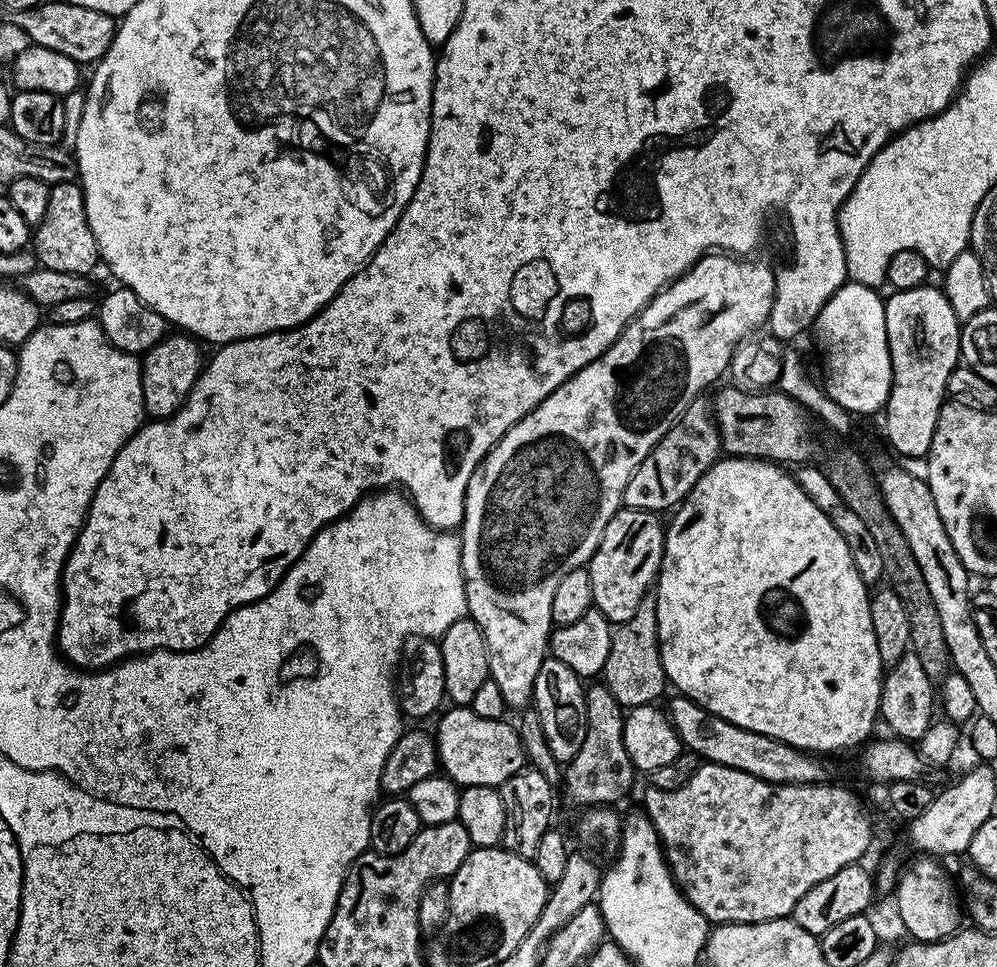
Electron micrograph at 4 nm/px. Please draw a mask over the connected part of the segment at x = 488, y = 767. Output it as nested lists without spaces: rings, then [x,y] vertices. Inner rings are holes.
[[[452,706],[434,728],[436,754],[443,775],[457,786],[490,786],[495,788],[525,767],[526,757],[522,751],[520,733],[508,725],[507,719],[487,720],[478,718],[470,706]]]

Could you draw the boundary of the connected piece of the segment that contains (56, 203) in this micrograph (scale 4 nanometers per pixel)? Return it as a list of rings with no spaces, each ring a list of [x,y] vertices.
[[[62,182],[50,187],[50,202],[46,206],[46,215],[34,228],[34,248],[39,267],[50,270],[62,270],[62,274],[88,276],[95,264],[101,263],[100,251],[86,222],[86,202],[84,189],[76,182]]]

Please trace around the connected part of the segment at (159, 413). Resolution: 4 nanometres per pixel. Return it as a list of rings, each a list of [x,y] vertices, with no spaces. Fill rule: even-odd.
[[[176,335],[180,336],[165,336],[149,352],[143,353],[140,360],[144,410],[152,420],[166,420],[182,407],[190,390],[196,385],[206,360],[206,356],[200,353],[201,345],[191,335]]]

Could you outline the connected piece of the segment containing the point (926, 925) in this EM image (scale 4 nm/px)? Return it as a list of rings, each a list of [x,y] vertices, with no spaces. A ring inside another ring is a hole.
[[[916,858],[908,869],[899,873],[894,897],[896,908],[900,911],[900,920],[913,941],[925,944],[935,940],[945,940],[953,936],[961,927],[962,896],[958,891],[957,881],[943,868],[936,858]]]

